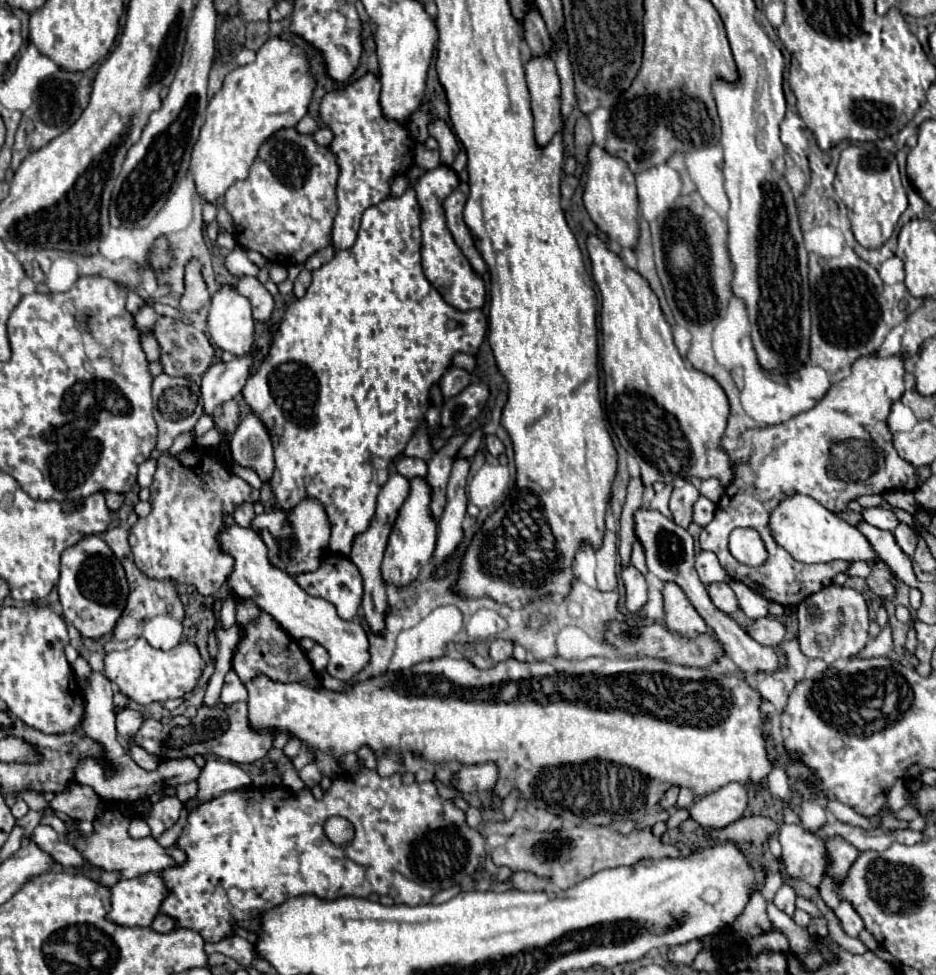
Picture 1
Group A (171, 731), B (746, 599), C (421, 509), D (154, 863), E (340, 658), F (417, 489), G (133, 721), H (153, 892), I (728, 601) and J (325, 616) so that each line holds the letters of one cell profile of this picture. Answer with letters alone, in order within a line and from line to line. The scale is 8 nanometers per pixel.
A
B
C F
D
E J
G
H
I

